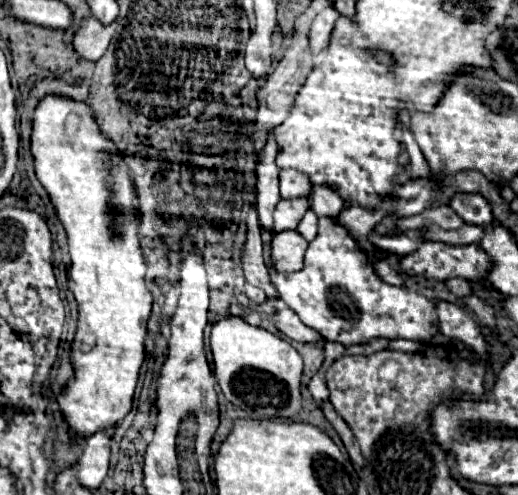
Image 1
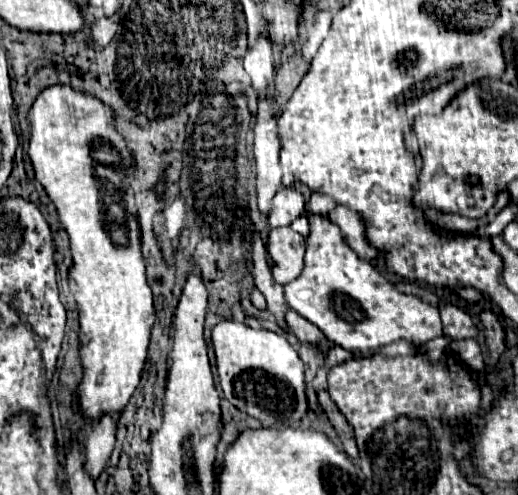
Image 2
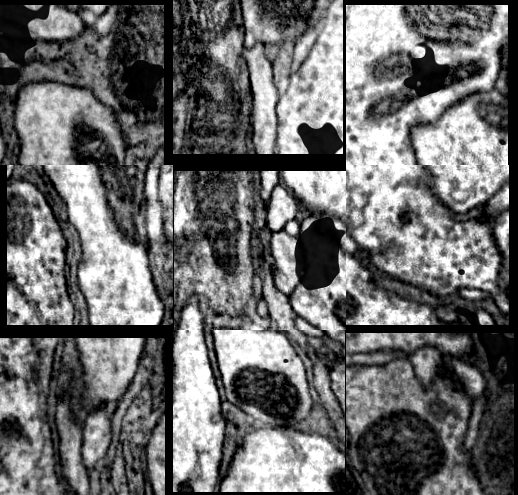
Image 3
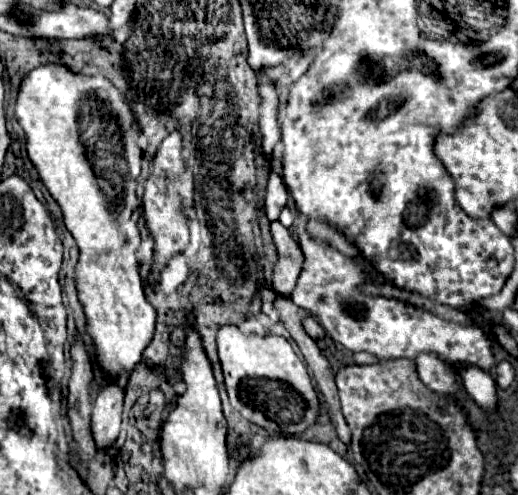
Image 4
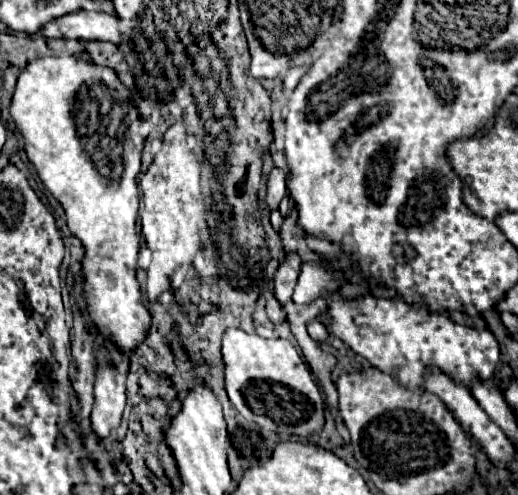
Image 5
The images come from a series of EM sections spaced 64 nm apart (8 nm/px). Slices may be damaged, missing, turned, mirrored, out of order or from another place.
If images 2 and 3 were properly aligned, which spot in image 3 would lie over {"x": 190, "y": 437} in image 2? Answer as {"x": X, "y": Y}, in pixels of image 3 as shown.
{"x": 189, "y": 433}

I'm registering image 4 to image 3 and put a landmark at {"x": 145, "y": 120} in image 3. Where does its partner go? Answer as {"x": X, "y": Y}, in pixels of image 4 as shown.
{"x": 154, "y": 115}

